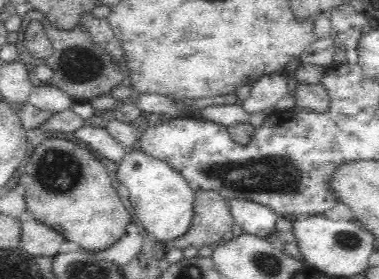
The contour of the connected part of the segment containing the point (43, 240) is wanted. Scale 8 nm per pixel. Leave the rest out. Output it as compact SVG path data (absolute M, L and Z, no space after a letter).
M34 219L21 222L22 250L36 256L54 256L60 253L62 243L66 243L66 238L54 228Z

